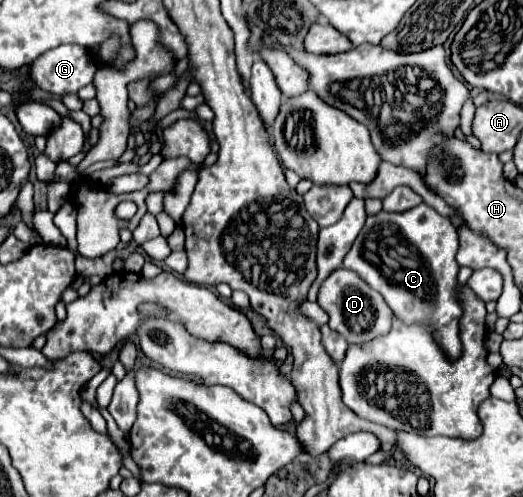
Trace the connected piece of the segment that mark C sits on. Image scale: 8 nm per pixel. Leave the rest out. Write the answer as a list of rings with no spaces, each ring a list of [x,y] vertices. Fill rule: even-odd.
[[[428,204],[408,212],[380,212],[368,216],[362,232],[346,254],[342,268],[354,270],[368,286],[378,290],[396,318],[404,324],[428,326],[442,352],[452,360],[462,354],[460,318],[462,302],[458,298],[458,232],[446,216],[440,216]]]

